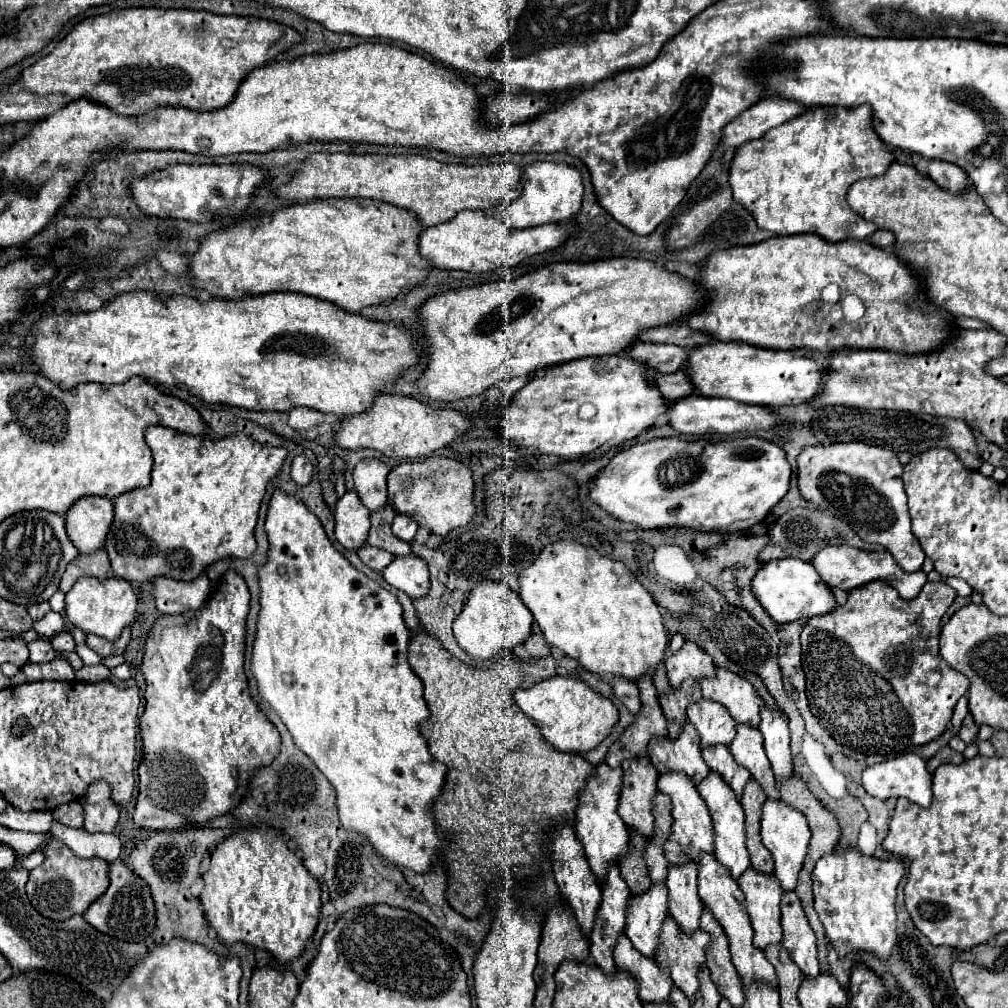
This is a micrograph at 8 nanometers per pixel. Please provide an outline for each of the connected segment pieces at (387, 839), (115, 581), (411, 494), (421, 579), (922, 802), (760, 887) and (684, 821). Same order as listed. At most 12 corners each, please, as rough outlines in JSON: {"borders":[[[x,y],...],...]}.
{"borders":[[[275,490],[259,696],[347,832],[443,856],[397,598]],[[79,578],[65,594],[71,626],[117,640],[137,596],[119,578]],[[429,456],[391,470],[389,502],[447,536],[475,516],[473,472]],[[411,554],[393,558],[383,570],[385,582],[409,598],[425,598],[429,570]],[[907,752],[863,772],[879,800],[907,798],[931,806],[925,760]],[[749,868],[739,882],[755,930],[753,946],[781,944],[775,876]],[[659,774],[671,796],[673,828],[665,852],[689,862],[715,852],[713,822],[685,774]]]}

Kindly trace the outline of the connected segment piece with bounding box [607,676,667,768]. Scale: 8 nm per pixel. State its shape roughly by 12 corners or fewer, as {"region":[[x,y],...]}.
{"region":[[651,676],[639,682],[641,712],[611,746],[607,766],[647,756],[667,736]]}

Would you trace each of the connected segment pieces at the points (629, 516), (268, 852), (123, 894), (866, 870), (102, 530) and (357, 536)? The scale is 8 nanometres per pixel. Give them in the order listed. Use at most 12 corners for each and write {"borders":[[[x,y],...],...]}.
{"borders":[[[653,438],[589,500],[643,530],[743,532],[789,490],[763,438]],[[273,830],[211,854],[199,896],[225,946],[289,964],[319,884]],[[121,858],[83,918],[125,942],[157,924],[149,886]],[[837,848],[813,870],[839,958],[889,960],[905,868]],[[85,496],[65,514],[79,554],[103,550],[113,502]],[[355,492],[339,498],[335,536],[347,550],[365,546],[371,512]]]}

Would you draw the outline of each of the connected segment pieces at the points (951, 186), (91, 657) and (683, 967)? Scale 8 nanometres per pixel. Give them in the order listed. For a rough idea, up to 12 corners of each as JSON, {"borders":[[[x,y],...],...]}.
{"borders":[[[929,160],[929,176],[941,188],[959,192],[967,174],[951,162]],[[79,646],[77,654],[87,666],[103,664],[89,646]],[[667,918],[659,964],[695,1004],[709,938]]]}

